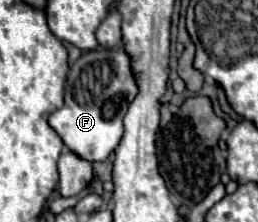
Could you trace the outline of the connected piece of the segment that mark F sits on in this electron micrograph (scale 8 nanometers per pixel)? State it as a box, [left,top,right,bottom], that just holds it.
[49,46,139,162]

